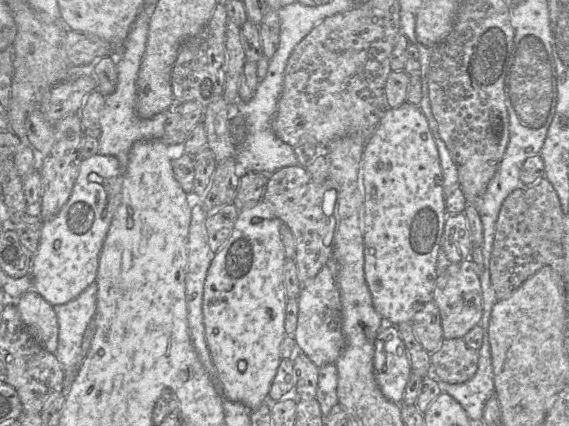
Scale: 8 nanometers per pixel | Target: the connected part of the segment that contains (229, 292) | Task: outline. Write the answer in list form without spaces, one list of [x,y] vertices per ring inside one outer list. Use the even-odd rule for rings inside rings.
[[[261,200],[259,203],[249,209],[240,211],[230,237],[224,243],[221,249],[215,253],[204,283],[202,311],[205,327],[205,338],[212,357],[212,361],[217,369],[219,383],[222,389],[222,396],[223,398],[227,398],[231,401],[243,403],[250,410],[255,410],[263,403],[269,401],[269,390],[282,359],[280,354],[280,345],[286,335],[284,324],[286,305],[288,300],[284,286],[284,265],[287,258],[280,235],[280,227],[282,223],[283,222],[281,219],[279,219],[274,213],[270,204],[264,200]],[[240,360],[245,361],[247,365],[246,370],[243,372],[238,369],[238,362]]]

